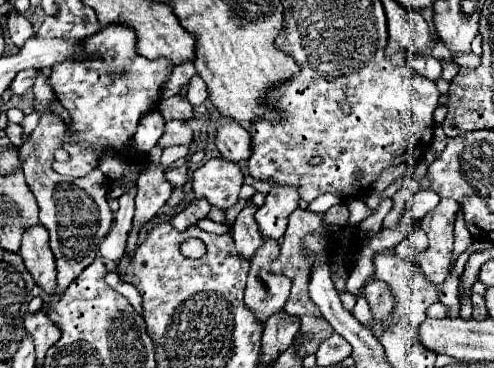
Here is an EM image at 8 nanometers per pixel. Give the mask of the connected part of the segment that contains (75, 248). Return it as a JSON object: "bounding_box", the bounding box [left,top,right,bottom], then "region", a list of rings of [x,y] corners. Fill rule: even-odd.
{"bounding_box":[19,71,113,295],"region":[[[37,71],[37,79],[31,91],[33,91],[33,107],[39,114],[39,125],[31,133],[29,141],[19,147],[19,159],[21,169],[25,173],[25,181],[39,203],[39,223],[49,231],[51,237],[49,245],[57,261],[57,295],[61,295],[71,285],[71,281],[75,281],[75,277],[97,257],[99,243],[111,229],[113,211],[109,209],[109,203],[105,199],[109,181],[103,177],[99,169],[91,171],[83,179],[63,177],[51,169],[53,151],[61,147],[65,137],[65,123],[59,115],[49,110],[49,105],[56,94],[48,83],[49,78],[41,71]]]}

